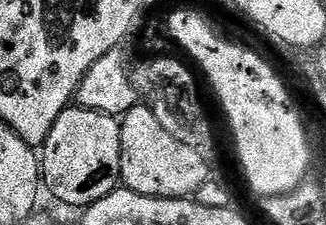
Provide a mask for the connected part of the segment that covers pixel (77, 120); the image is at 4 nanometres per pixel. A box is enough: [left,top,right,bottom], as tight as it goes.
[40,107,122,207]

